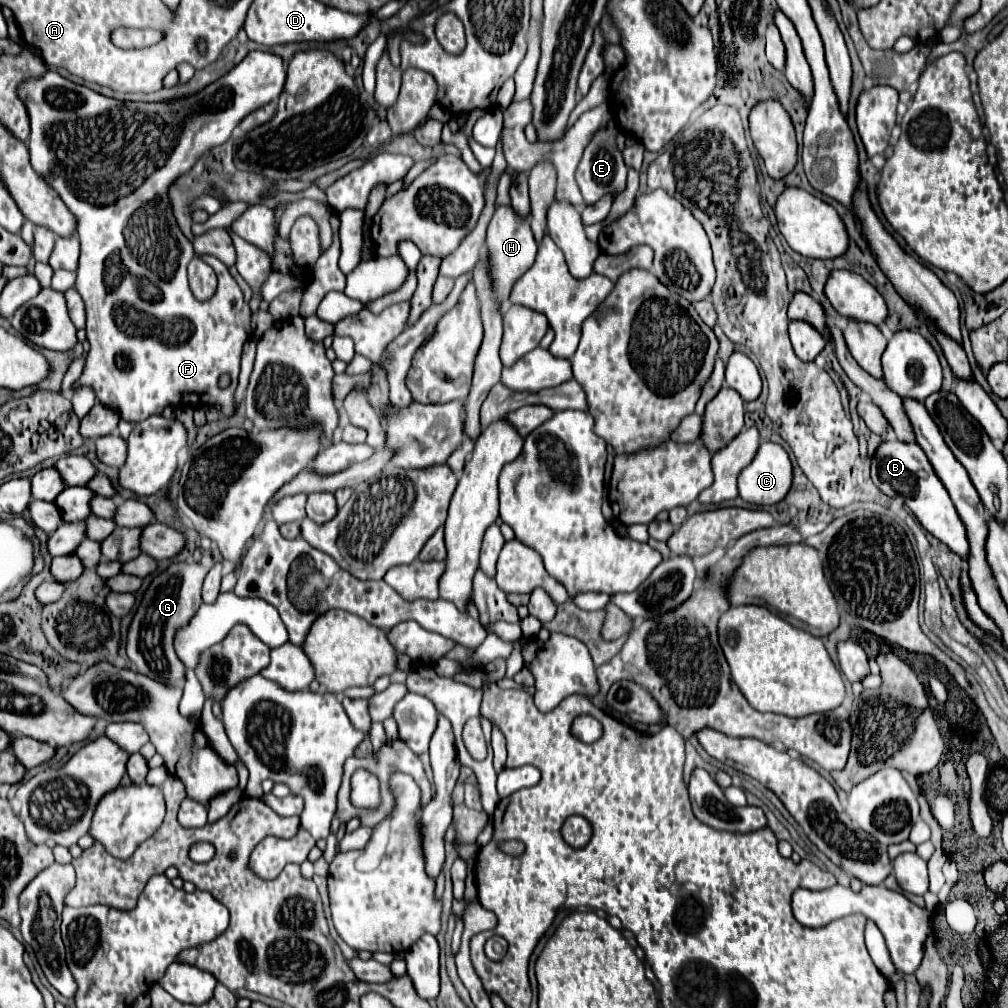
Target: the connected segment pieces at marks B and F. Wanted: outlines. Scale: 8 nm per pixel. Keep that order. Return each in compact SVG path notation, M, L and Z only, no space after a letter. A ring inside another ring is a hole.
M885 439L877 449L877 455L871 459L871 479L873 483L887 495L893 497L895 489L901 493L905 505L915 513L919 523L941 543L945 543L951 551L955 551L963 561L969 561L969 539L967 529L947 493L939 477L935 477L935 469L927 461L927 455L919 445L903 445L897 439Z
M251 51L227 75L201 91L157 103L117 101L85 85L77 85L55 71L47 71L39 81L27 81L19 87L31 113L31 165L35 165L35 171L45 173L51 189L55 189L71 213L79 217L77 233L81 239L81 257L75 289L85 301L87 339L91 349L83 377L75 387L93 387L101 403L119 409L121 419L137 423L151 415L159 415L165 405L221 405L223 417L233 417L239 411L235 405L235 389L239 385L243 343L251 335L251 309L229 269L211 255L201 255L201 259L215 269L219 291L209 301L195 299L187 283L187 265L195 257L195 251L177 225L169 189L181 175L193 169L201 155L223 145L247 113L263 107L267 101L275 101L283 83L285 67L281 57L265 51ZM223 373L231 375L229 389L217 387Z

